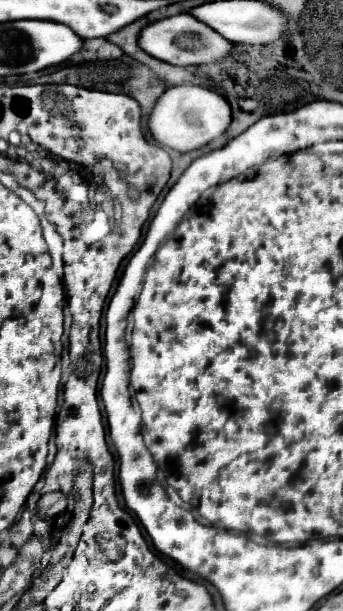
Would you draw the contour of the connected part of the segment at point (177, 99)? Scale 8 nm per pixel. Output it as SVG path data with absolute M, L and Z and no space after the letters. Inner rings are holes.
M180 84L168 88L164 96L160 96L156 110L150 116L150 132L160 144L178 152L190 152L220 136L230 126L230 120L230 104L224 96L194 84Z

